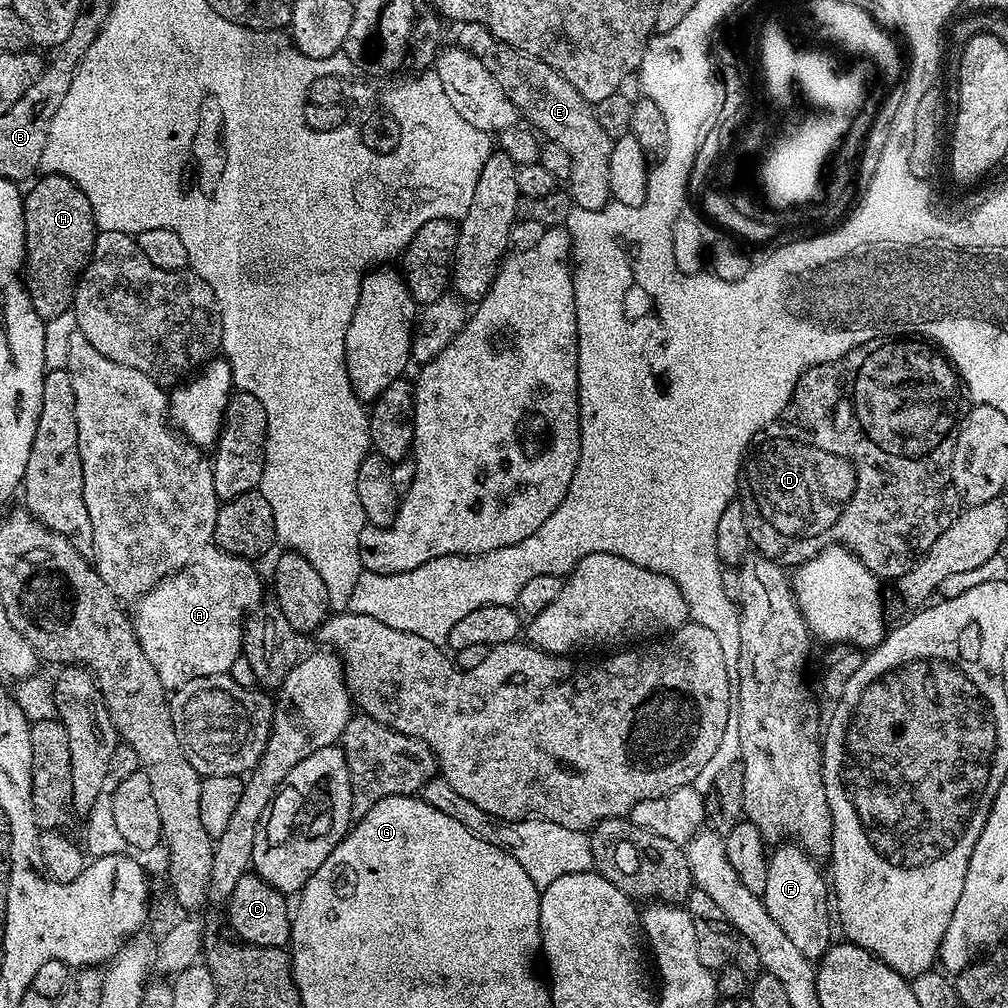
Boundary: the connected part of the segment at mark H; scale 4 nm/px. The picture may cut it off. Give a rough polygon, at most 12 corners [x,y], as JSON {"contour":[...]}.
{"contour":[[44,174],[24,192],[26,287],[71,309],[98,229],[90,198]]}

